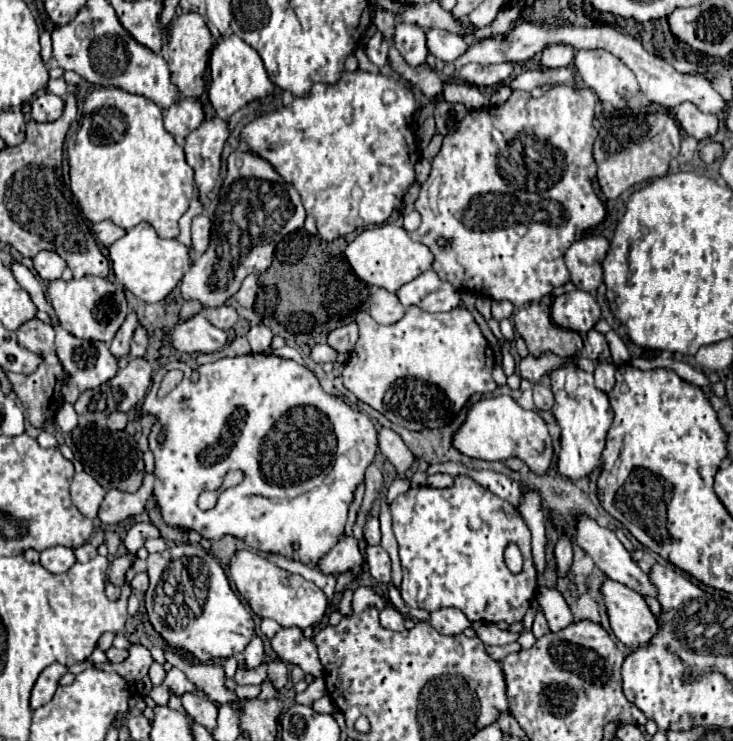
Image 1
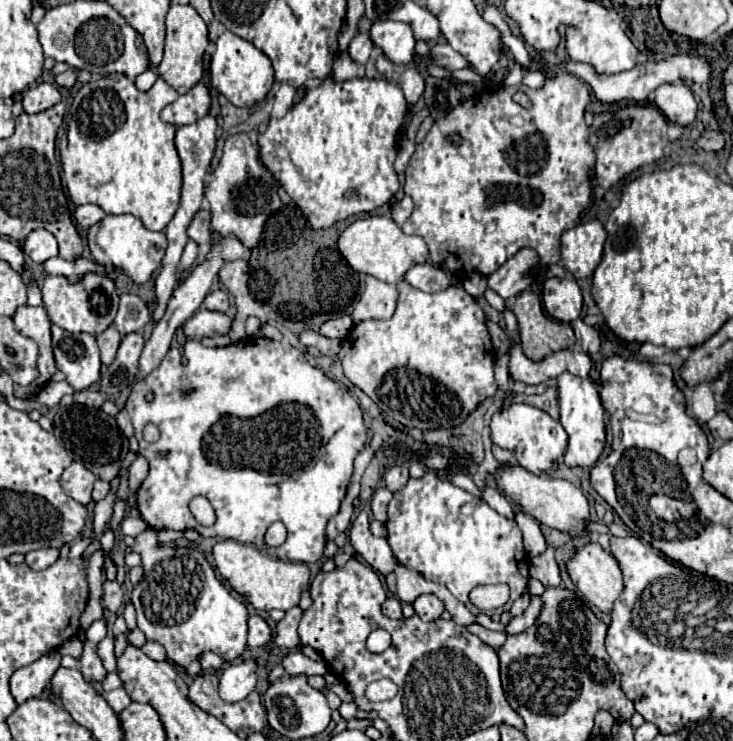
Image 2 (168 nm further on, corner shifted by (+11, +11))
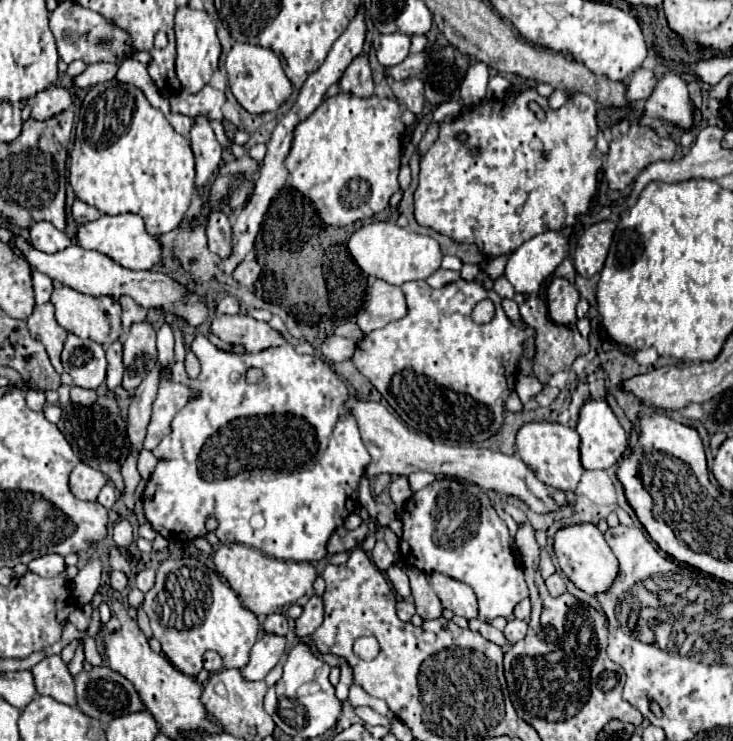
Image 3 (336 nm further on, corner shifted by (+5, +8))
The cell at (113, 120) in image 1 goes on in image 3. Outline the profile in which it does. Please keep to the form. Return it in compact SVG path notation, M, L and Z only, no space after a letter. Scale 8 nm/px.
M109 80L89 88L79 112L75 140L81 148L81 154L71 156L69 183L79 200L95 206L101 210L101 214L139 214L143 216L145 228L151 236L167 234L181 224L195 190L193 150L189 140L173 130L163 112L153 108L139 88L121 84L119 80Z

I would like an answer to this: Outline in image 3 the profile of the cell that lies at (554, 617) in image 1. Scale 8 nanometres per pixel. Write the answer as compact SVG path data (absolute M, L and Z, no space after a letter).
M511 620L511 622L507 622L507 626L505 626L505 630L503 630L503 634L505 634L505 638L507 638L507 642L509 642L511 646L513 646L515 642L523 640L525 632L527 632L527 622L525 622L525 620Z

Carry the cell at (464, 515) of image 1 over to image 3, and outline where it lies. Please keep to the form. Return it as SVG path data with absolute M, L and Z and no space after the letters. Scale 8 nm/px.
M441 478L435 480L433 484L421 488L419 492L413 494L413 498L407 502L405 512L401 514L403 520L403 540L407 560L423 570L425 574L429 572L441 572L447 574L455 580L461 580L469 584L479 600L479 620L481 622L491 622L497 616L509 616L523 598L529 596L523 570L517 562L517 556L511 548L511 536L507 530L507 524L497 516L487 492L479 488L477 484L467 484L467 482L457 482L453 478Z

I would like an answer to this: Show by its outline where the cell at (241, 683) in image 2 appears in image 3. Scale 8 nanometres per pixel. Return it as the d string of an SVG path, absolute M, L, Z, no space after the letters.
M261 632L255 646L251 648L249 664L241 670L247 680L263 680L269 670L281 660L287 648L285 636L275 636L271 632Z

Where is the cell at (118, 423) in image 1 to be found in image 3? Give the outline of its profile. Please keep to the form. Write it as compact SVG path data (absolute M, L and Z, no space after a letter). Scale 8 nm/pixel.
M71 386L71 402L91 406L95 402L95 398L97 398L95 390L85 390L85 388L79 388L79 386Z

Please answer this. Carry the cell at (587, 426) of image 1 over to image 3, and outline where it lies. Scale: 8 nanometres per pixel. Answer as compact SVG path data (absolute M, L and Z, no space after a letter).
M589 400L581 408L577 432L581 436L581 464L587 470L607 470L615 466L627 448L627 434L609 404L603 400Z

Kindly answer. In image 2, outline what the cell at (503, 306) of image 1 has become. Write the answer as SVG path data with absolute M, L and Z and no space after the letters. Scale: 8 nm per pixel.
M521 249L501 269L497 269L487 277L487 289L495 291L503 299L519 295L531 283L527 271L531 271L535 265L537 265L537 253L531 249Z

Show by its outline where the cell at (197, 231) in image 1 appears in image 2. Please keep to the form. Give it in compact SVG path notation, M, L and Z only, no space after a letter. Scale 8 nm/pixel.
M199 209L187 229L187 235L189 239L193 239L197 245L199 245L199 255L207 253L207 249L211 247L211 231L209 231L209 221L211 221L211 215L209 211L205 209Z

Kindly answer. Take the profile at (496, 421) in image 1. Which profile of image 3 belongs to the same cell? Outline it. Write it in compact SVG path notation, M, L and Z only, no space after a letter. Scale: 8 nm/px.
M533 422L521 426L517 434L517 454L535 472L537 480L563 492L573 492L585 472L579 460L579 434L567 426L551 422Z

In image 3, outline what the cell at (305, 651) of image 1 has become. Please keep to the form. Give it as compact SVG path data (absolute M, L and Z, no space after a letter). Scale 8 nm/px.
M313 596L303 606L303 614L295 622L295 634L299 638L311 636L311 632L315 632L315 628L319 628L321 622L323 622L323 600L321 596Z

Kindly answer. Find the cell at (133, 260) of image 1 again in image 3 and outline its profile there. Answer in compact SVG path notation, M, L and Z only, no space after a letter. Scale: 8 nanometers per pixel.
M131 212L117 214L117 216L101 216L99 220L81 224L77 230L77 242L85 250L97 250L105 256L109 256L113 262L121 264L129 270L151 270L161 260L161 244L155 236L147 234L143 218L135 216Z

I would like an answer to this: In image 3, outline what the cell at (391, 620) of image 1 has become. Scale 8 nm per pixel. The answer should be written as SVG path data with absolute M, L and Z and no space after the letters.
M399 600L397 602L397 616L403 620L403 622L409 622L415 614L415 604L411 600Z

